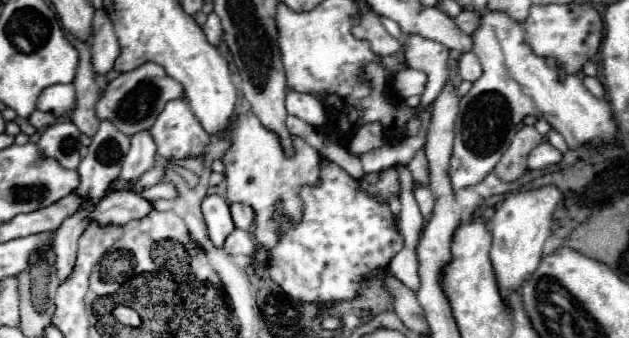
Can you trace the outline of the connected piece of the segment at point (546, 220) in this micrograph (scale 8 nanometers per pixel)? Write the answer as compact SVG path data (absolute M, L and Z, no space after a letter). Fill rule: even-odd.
M538 187L538 189L528 189L528 191L518 191L510 197L504 199L504 203L496 209L492 221L490 221L490 231L492 231L492 251L490 259L494 265L494 273L500 285L500 291L504 299L510 295L510 291L520 289L520 285L536 271L540 257L542 257L542 247L544 241L552 233L552 213L560 201L562 193L558 187Z

